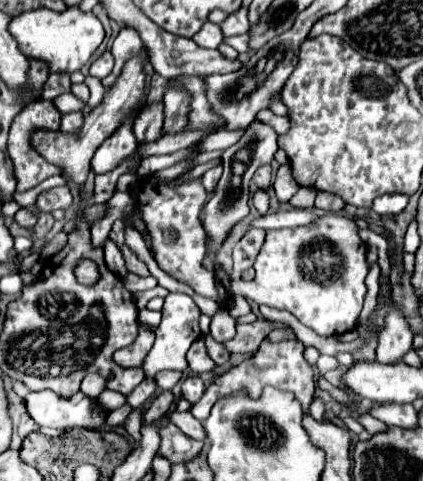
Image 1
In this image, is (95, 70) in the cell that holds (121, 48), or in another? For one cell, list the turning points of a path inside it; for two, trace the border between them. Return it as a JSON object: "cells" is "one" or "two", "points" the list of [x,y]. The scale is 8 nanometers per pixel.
{"cells":"two","points":[[101,80],[103,78],[106,78],[110,73],[112,73],[115,65],[114,55],[112,55],[112,52],[110,50]]}

